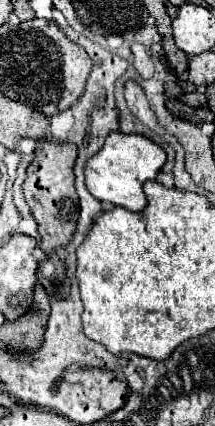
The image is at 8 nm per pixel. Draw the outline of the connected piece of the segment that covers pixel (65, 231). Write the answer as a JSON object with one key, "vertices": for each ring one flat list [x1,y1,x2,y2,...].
{"vertices":[[43,140,39,144,41,150,35,154,35,160,27,170,27,180,23,182,23,194,27,198,27,204,31,206,33,218,39,224,39,234,41,234,39,248,45,254,51,254,57,248,65,248,71,242,77,228,79,196,75,192,75,174,73,174,77,148,73,144,59,144,55,140,51,142]]}

